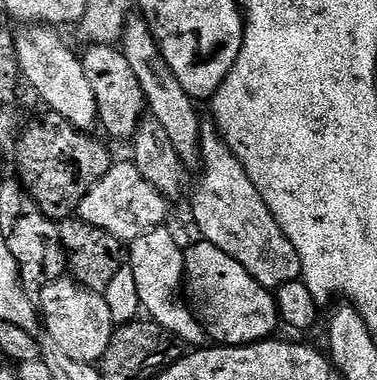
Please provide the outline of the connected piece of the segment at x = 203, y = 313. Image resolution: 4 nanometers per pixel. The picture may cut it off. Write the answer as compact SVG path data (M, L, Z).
M197 240L193 247L184 251L185 271L184 281L189 286L189 298L193 314L200 319L205 333L214 343L222 346L249 346L253 342L263 342L270 337L269 334L276 324L277 318L273 315L273 306L269 303L270 291L260 286L236 260L231 260L227 252L219 252L215 244L204 240Z

